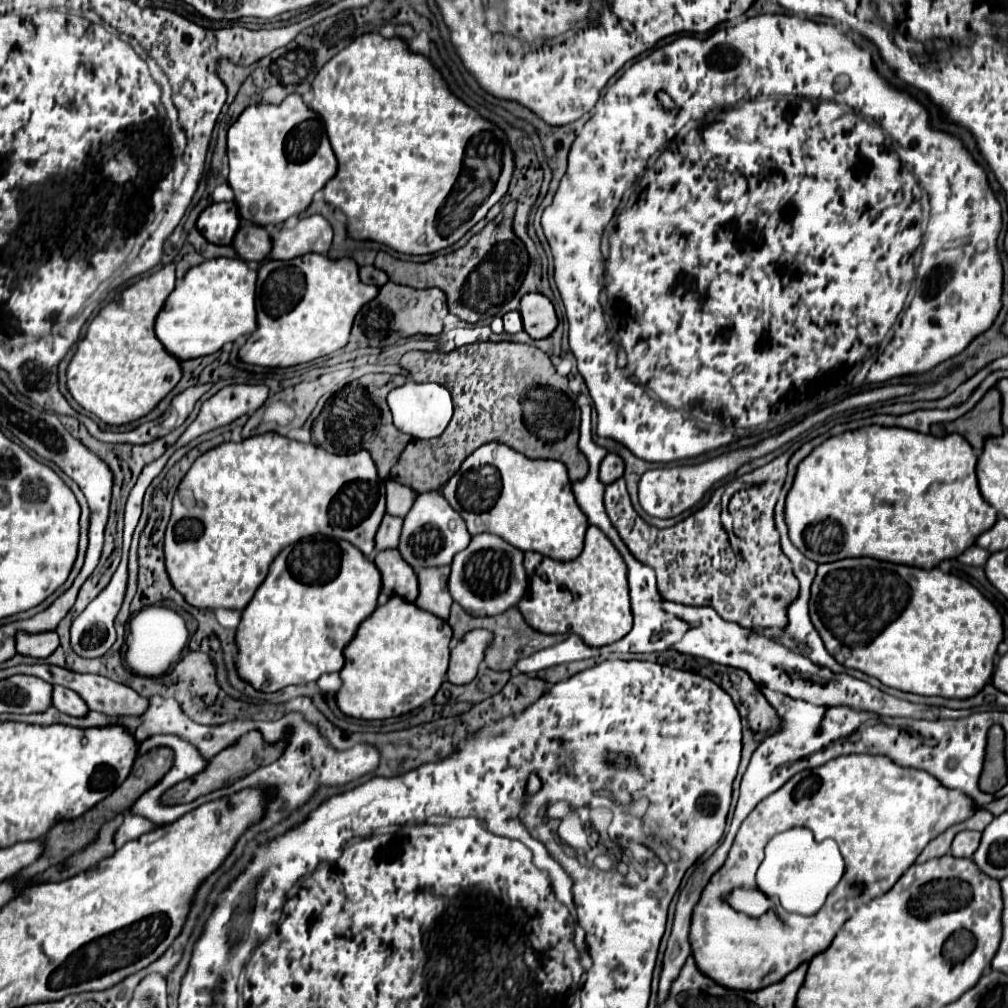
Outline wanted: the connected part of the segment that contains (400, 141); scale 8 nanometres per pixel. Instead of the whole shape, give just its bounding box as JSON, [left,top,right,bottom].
[311,33,515,255]

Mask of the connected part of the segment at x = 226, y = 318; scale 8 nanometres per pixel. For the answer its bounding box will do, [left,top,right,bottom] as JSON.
[155,257,257,361]

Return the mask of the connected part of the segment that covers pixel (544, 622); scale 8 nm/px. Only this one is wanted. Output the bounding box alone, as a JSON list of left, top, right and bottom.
[519,525,633,647]

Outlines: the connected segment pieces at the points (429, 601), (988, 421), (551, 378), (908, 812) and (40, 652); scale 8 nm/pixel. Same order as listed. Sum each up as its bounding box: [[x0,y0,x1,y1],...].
[[415,567,453,619],[931,387,1003,453],[471,341,587,481],[691,755,977,991],[17,631,59,657]]

